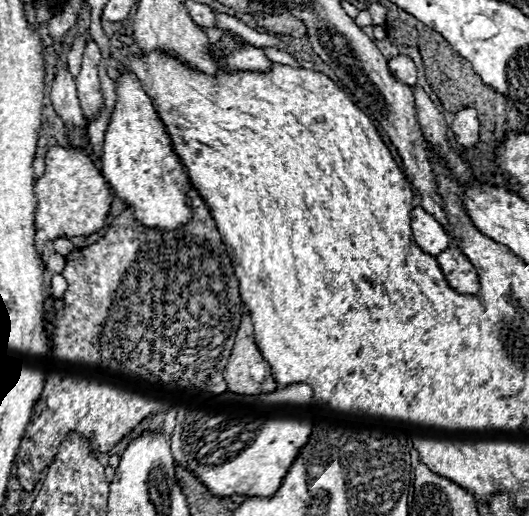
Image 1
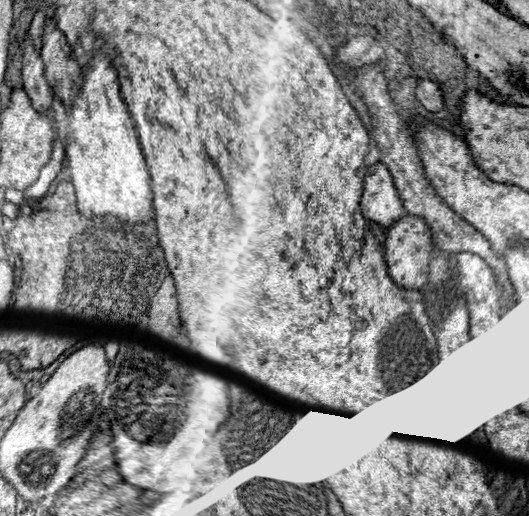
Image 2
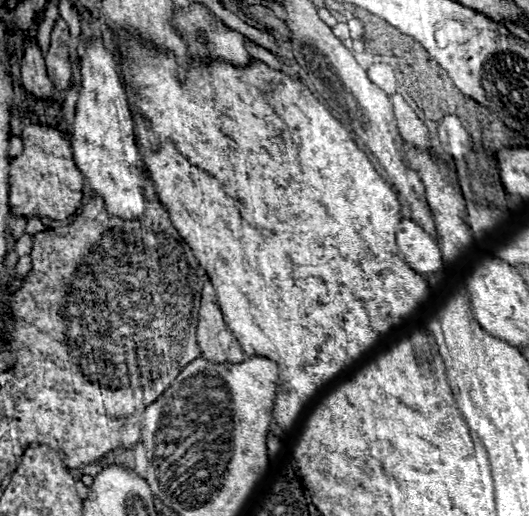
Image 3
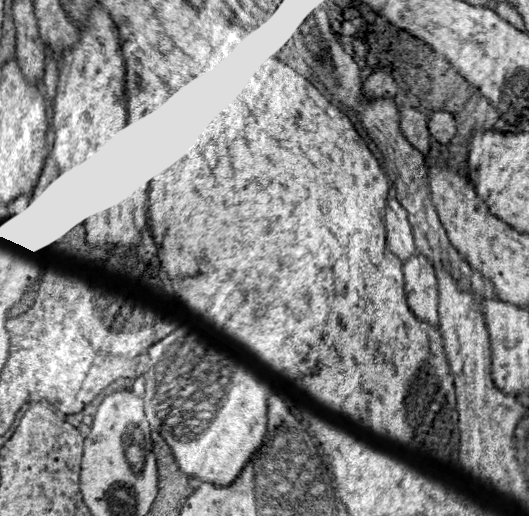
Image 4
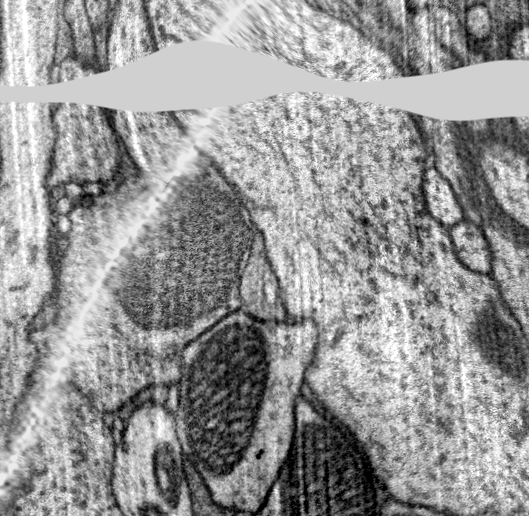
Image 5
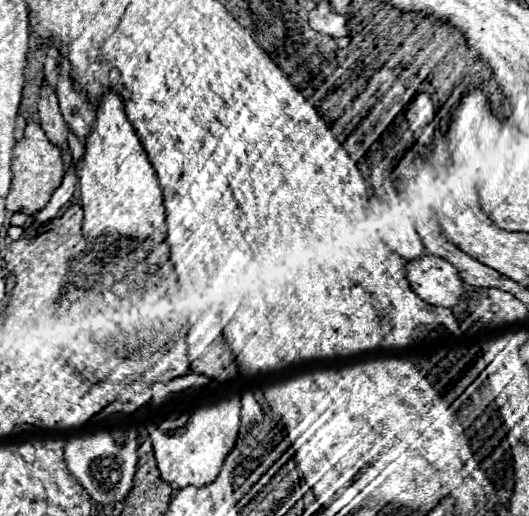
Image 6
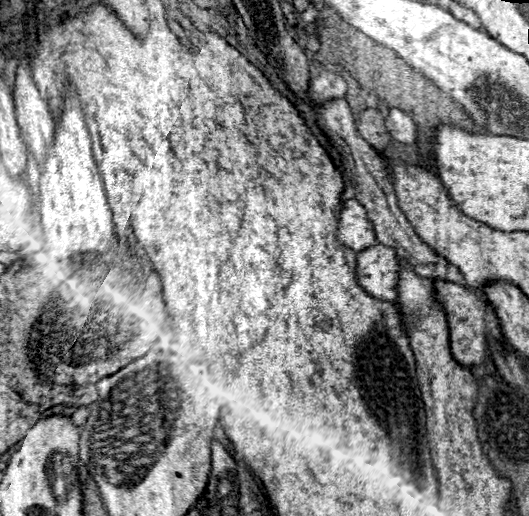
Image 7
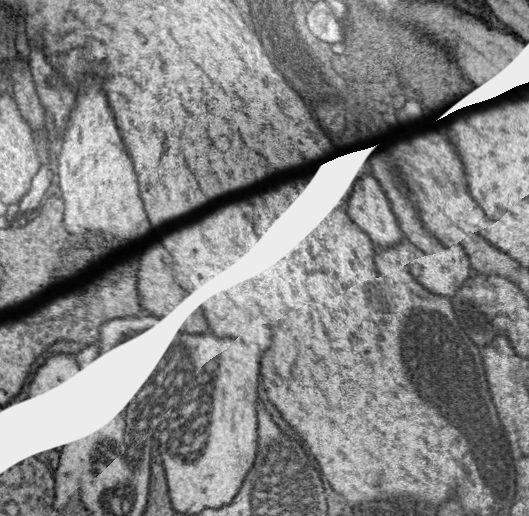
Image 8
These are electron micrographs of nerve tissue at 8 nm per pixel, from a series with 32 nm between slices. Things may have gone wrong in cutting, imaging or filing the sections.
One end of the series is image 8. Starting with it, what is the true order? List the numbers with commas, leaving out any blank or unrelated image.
8, 6, 2, 7, 4, 5, 1, 3

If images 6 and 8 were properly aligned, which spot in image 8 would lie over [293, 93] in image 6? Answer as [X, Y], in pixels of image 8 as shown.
[292, 93]

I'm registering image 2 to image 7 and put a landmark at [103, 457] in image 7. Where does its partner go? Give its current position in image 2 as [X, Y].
[125, 404]

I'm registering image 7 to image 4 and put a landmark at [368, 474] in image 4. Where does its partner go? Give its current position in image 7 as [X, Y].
[311, 512]

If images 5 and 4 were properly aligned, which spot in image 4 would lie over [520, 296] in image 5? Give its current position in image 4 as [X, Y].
[461, 354]

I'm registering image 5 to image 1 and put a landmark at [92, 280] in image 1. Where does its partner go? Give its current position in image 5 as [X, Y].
[99, 223]

